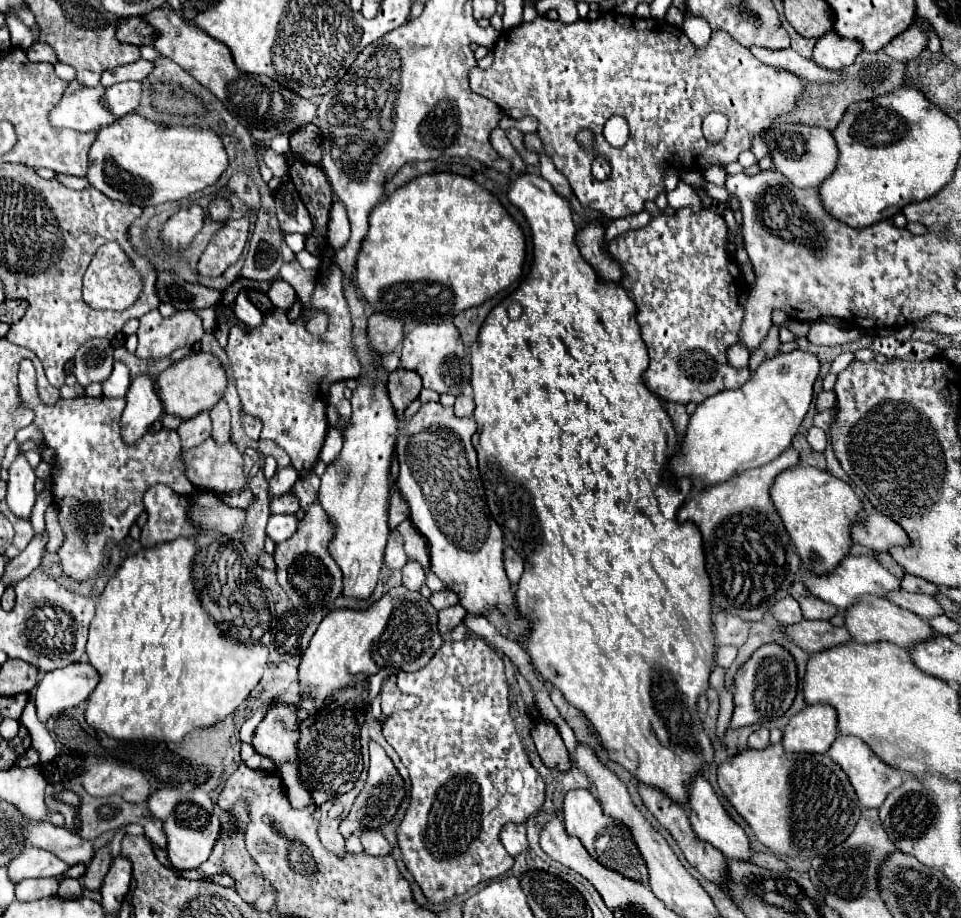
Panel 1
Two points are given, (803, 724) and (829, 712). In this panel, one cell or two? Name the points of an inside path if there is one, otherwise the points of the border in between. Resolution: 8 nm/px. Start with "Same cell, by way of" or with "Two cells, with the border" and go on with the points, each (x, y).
Same cell, by way of (814, 710)

